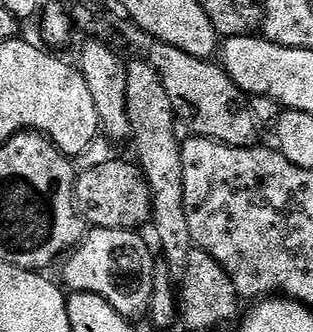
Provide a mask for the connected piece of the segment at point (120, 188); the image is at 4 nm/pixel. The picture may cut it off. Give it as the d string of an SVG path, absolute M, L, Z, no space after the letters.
M109 159L106 163L97 163L94 167L82 170L77 176L73 186L73 204L77 206L77 214L85 220L90 228L102 227L103 229L115 229L124 227L126 229L141 229L153 218L153 202L145 175L136 162L124 163L121 159Z

